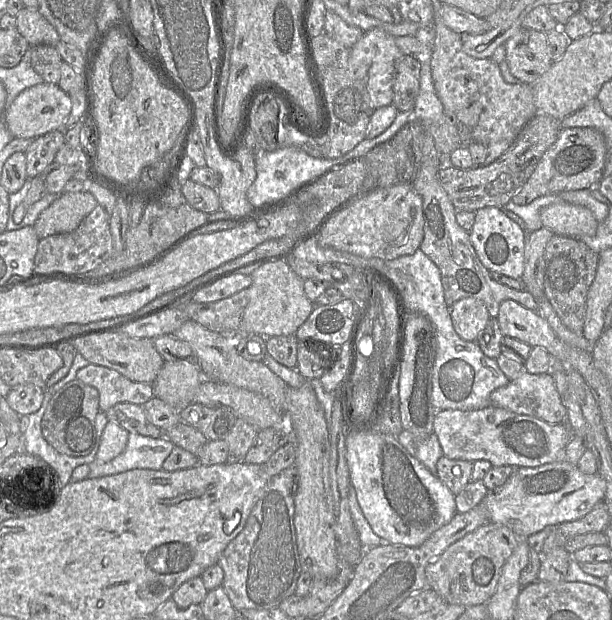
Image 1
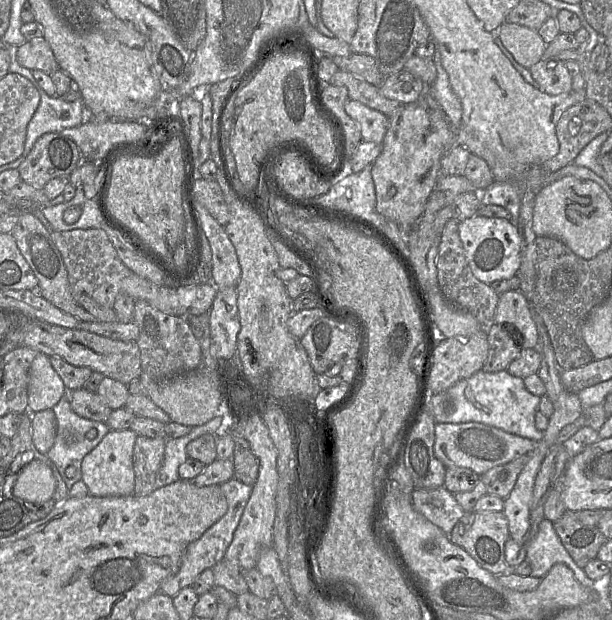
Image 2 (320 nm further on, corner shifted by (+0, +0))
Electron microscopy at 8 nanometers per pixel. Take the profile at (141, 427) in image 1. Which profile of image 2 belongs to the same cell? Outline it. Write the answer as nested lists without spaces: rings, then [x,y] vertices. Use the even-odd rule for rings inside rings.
[[[83,388],[66,389],[66,397],[73,412],[82,418],[106,423],[112,412],[112,409],[103,402],[96,392],[90,392]]]

